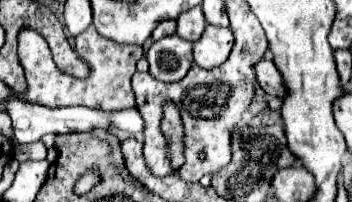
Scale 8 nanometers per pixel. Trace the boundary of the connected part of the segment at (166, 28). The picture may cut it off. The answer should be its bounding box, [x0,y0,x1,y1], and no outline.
[153,20,175,40]

